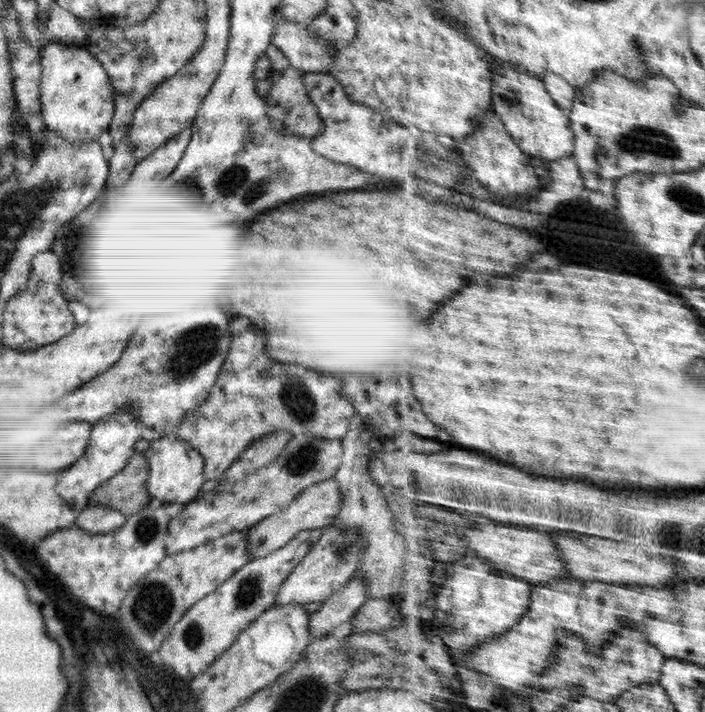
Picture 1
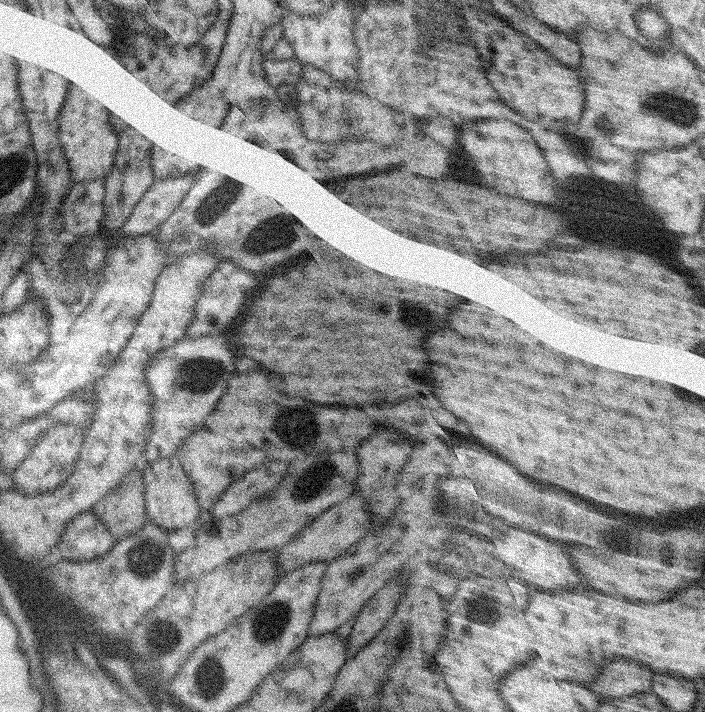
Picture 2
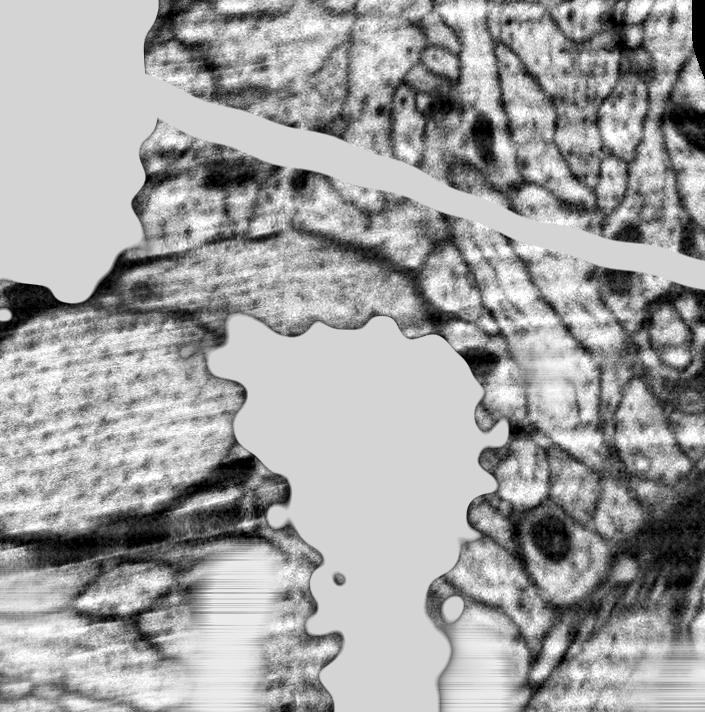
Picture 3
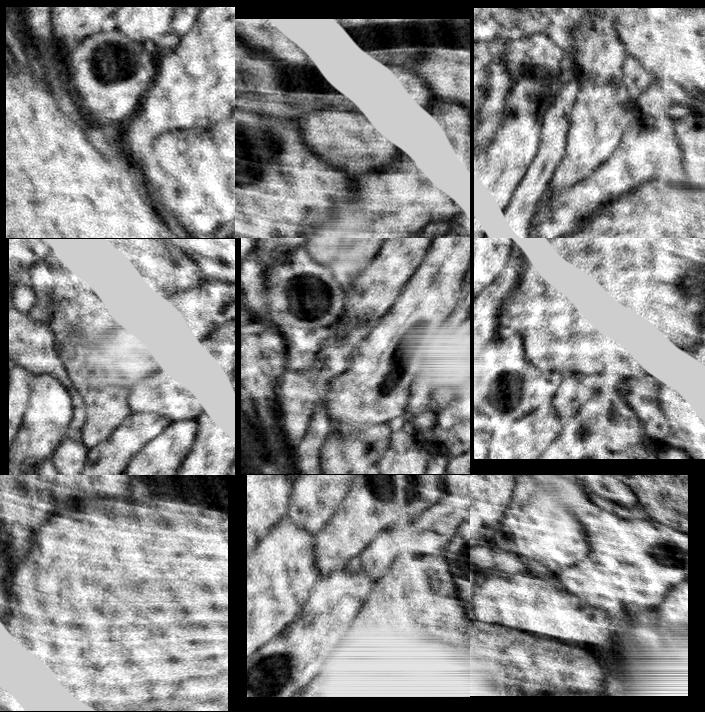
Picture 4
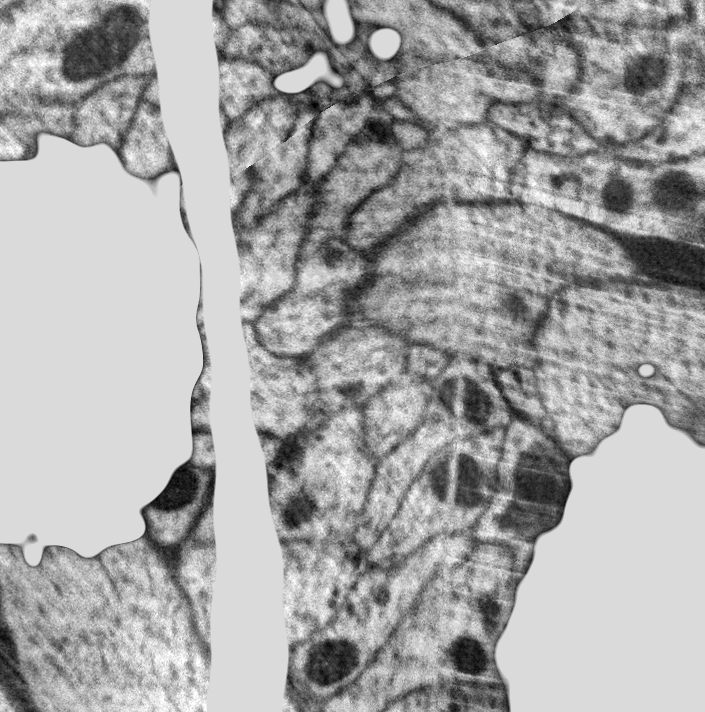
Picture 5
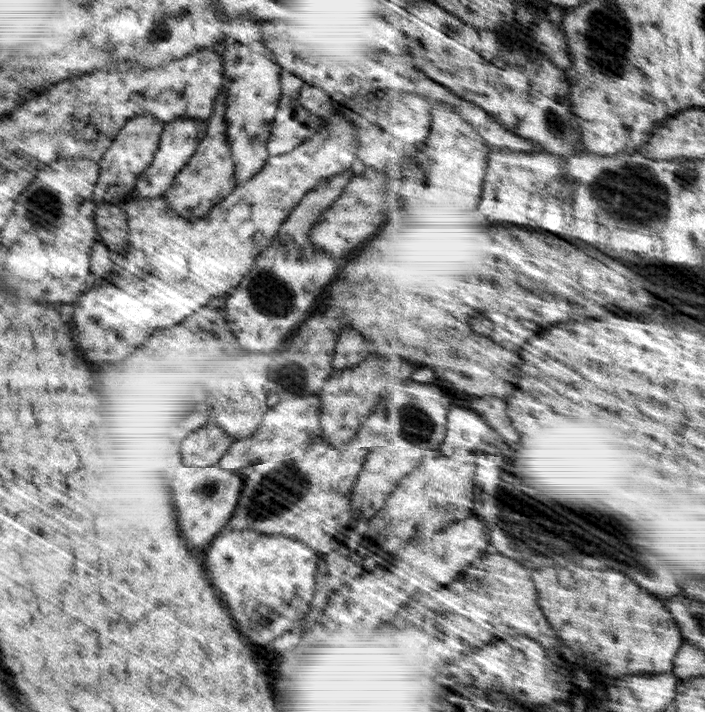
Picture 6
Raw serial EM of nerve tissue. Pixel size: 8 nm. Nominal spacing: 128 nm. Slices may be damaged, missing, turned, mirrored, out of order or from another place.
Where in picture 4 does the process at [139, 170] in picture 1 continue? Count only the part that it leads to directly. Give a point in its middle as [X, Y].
[103, 464]

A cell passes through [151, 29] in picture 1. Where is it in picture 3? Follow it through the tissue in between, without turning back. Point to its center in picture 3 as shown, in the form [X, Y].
[579, 78]

